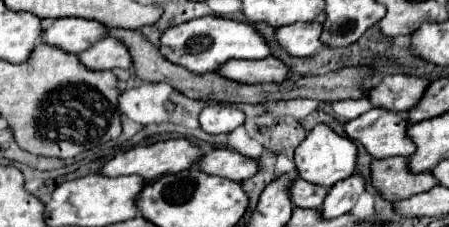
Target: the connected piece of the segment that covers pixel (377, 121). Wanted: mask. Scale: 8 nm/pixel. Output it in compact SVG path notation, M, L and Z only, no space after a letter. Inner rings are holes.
M371 108L343 126L347 138L363 144L367 154L375 160L391 156L409 156L415 152L407 138L407 116L403 112L389 112Z

